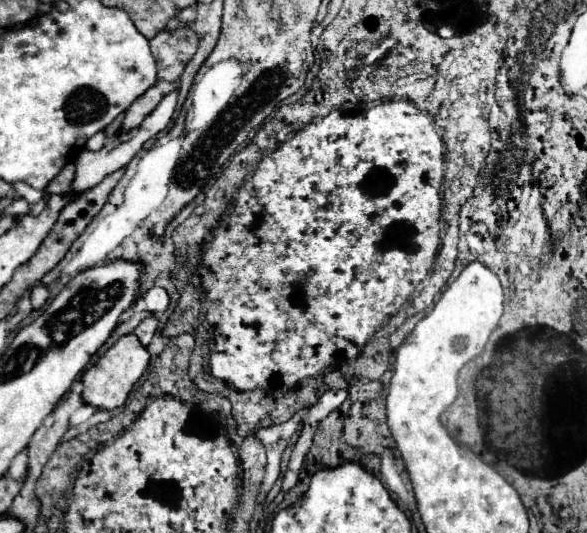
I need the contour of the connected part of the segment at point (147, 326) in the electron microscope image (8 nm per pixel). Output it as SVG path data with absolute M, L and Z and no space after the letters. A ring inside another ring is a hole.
M151 315L151 317L147 317L147 319L143 319L135 329L133 329L133 333L135 333L135 337L139 339L139 343L141 345L149 345L149 341L151 341L151 337L153 337L153 333L157 331L157 319Z

